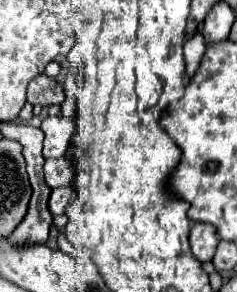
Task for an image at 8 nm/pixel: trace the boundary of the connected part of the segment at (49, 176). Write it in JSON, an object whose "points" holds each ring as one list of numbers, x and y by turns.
{"points":[[66,158,62,160,46,160,44,162,44,174,46,174,46,184,50,188,60,188,60,186,70,186,72,182,72,168]]}

